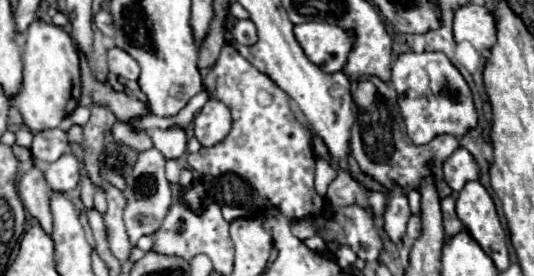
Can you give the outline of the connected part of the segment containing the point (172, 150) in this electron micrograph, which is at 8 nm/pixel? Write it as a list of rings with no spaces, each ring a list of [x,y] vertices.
[[[182,128],[170,130],[148,130],[154,148],[164,154],[164,158],[180,158],[186,154],[186,132]]]

